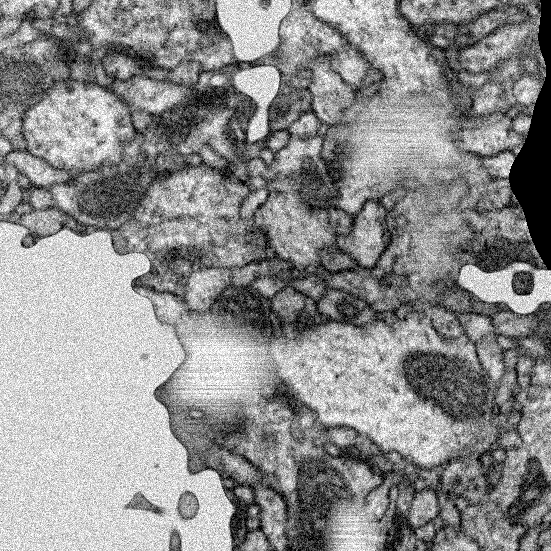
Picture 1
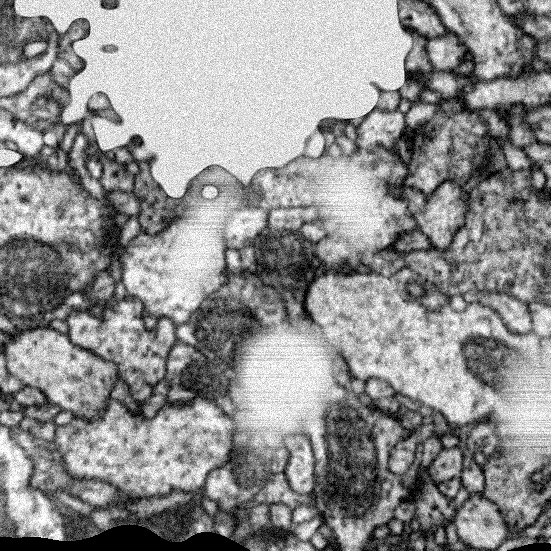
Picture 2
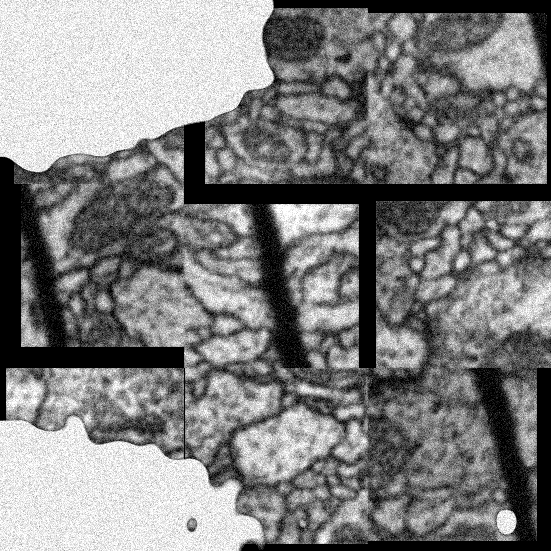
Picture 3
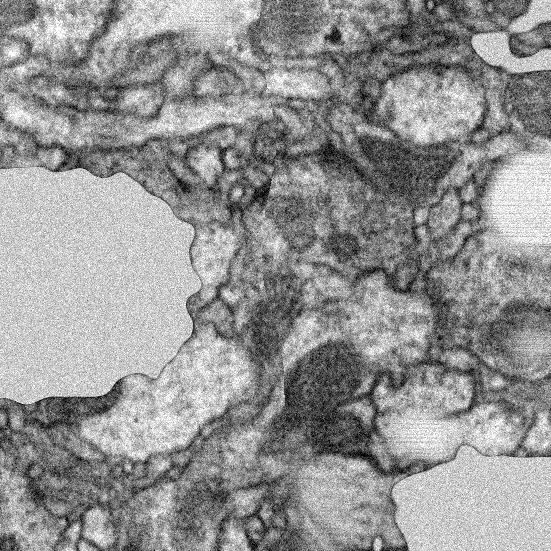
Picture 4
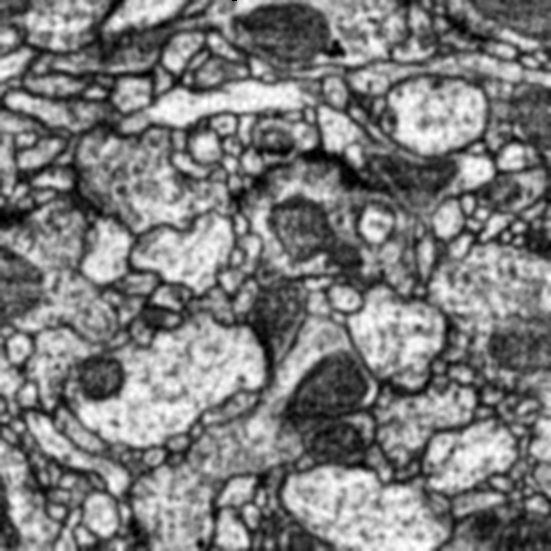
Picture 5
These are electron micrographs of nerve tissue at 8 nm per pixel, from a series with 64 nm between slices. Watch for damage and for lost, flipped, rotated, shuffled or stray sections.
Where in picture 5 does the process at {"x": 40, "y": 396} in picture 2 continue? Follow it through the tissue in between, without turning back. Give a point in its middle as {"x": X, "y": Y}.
{"x": 519, "y": 471}

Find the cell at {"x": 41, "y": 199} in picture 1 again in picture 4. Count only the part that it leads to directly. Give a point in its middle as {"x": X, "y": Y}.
{"x": 470, "y": 193}

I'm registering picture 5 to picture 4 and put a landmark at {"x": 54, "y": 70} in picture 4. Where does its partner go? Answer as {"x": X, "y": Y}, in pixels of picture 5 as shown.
{"x": 52, "y": 58}

